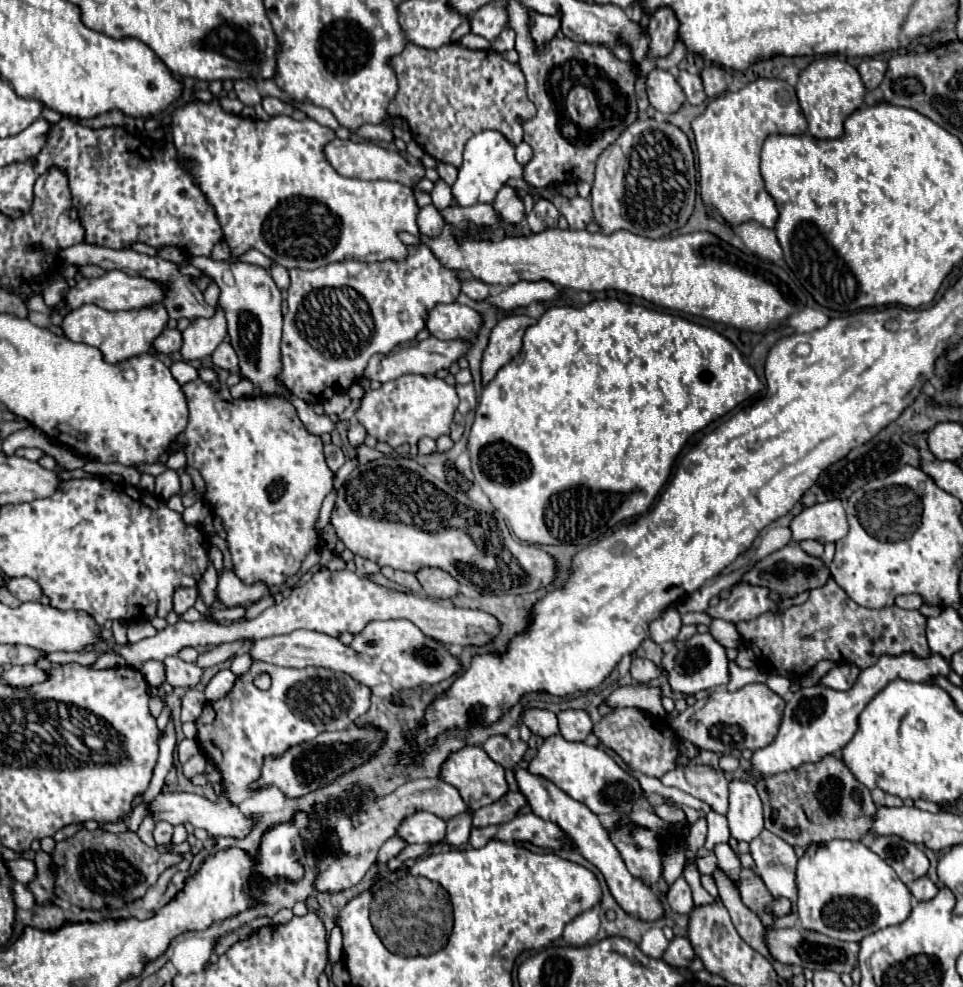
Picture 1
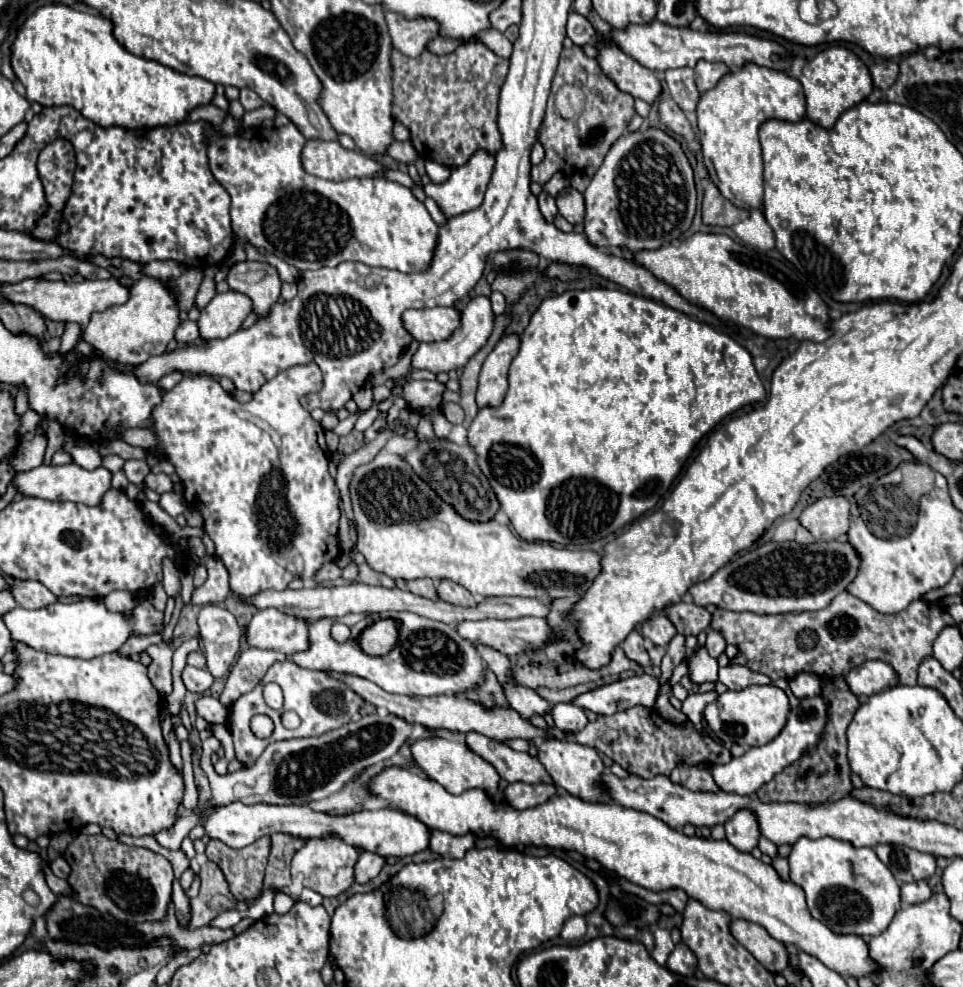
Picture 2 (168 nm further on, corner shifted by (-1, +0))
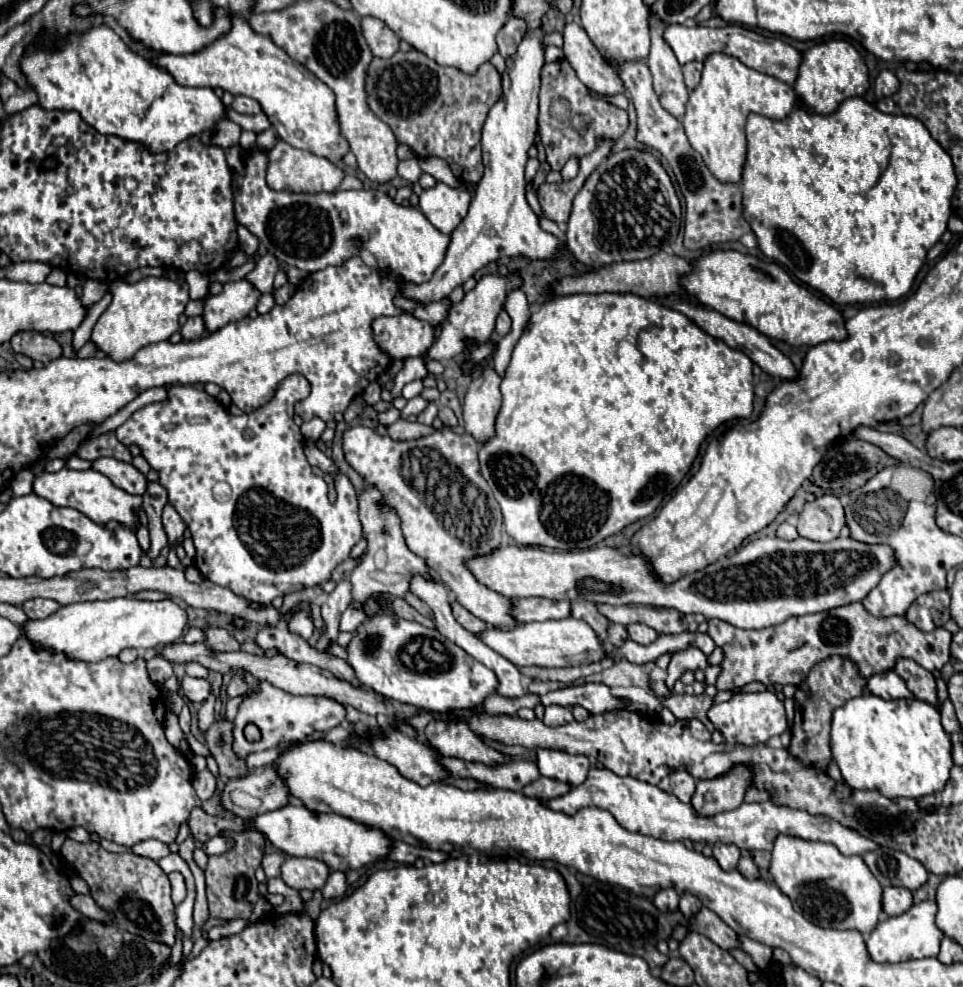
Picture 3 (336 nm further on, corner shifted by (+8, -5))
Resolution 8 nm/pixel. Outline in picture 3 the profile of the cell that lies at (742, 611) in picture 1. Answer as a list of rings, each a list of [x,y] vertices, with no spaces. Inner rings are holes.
[[[598,605],[598,611],[606,615],[612,623],[644,623],[662,635],[678,635],[688,631],[688,619],[684,613],[668,607],[652,605]]]

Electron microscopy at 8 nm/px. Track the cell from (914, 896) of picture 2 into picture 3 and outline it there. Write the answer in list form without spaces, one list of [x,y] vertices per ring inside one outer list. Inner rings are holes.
[[[886,887],[882,893],[882,909],[886,915],[902,915],[914,903],[912,891],[906,887]]]

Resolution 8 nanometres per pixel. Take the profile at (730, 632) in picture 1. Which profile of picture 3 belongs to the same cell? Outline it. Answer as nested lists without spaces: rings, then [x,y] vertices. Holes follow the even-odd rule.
[[[688,647],[680,653],[674,653],[672,655],[672,661],[668,665],[668,677],[666,677],[666,687],[670,691],[674,691],[674,683],[680,679],[680,675],[690,669],[690,671],[696,671],[696,669],[706,669],[706,655],[702,653],[702,649],[698,647]]]

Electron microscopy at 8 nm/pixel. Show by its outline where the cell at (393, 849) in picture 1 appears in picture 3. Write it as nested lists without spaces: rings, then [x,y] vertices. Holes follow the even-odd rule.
[[[334,871],[334,873],[328,877],[328,881],[326,881],[324,889],[322,889],[322,895],[324,895],[326,899],[336,899],[336,897],[342,897],[342,895],[346,893],[346,889],[348,889],[346,875],[344,875],[342,871]]]

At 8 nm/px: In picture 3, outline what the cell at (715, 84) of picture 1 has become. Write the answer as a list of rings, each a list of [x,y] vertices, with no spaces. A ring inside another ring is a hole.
[[[698,61],[686,63],[686,65],[682,67],[682,71],[684,71],[686,87],[688,87],[688,91],[692,91],[692,89],[694,89],[694,87],[700,83],[700,75],[702,75],[702,63],[698,63]]]

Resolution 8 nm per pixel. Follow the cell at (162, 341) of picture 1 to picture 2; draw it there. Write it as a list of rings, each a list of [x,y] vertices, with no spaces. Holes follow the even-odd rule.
[[[185,320],[179,324],[179,328],[175,330],[175,340],[181,344],[193,344],[199,340],[199,326],[197,322]]]

